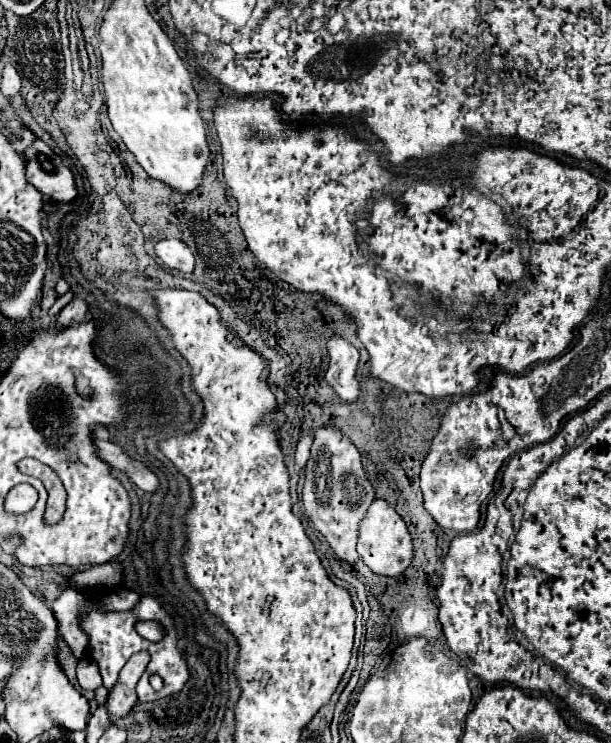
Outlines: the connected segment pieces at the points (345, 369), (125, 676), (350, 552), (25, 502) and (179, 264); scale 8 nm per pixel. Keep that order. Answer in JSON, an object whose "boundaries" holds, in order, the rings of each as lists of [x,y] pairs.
{"boundaries":[[[[333,336],[327,342],[327,350],[331,356],[331,362],[329,362],[325,380],[343,402],[347,404],[355,402],[359,396],[359,384],[355,378],[357,364],[359,364],[357,348],[351,346],[347,340],[343,340],[341,336]]],[[[139,652],[133,658],[129,658],[129,662],[123,666],[117,686],[109,690],[109,696],[107,696],[107,708],[113,718],[123,718],[133,712],[137,704],[135,684],[145,672],[147,664],[149,664],[149,652]]],[[[321,426],[315,430],[311,458],[305,468],[305,486],[301,500],[305,516],[325,536],[337,558],[355,564],[355,560],[359,558],[355,550],[359,524],[361,518],[365,518],[365,510],[375,500],[375,490],[363,472],[359,450],[341,430],[333,426]]],[[[17,484],[7,494],[5,510],[13,514],[23,514],[29,512],[35,506],[35,502],[37,502],[37,490],[29,484]]],[[[161,240],[155,244],[155,254],[163,260],[171,270],[179,270],[183,274],[191,274],[195,270],[195,256],[187,244],[181,240]]]]}

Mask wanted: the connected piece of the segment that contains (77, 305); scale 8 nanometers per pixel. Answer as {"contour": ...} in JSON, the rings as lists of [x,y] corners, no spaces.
{"contour":[[[75,298],[75,300],[71,300],[71,302],[61,310],[61,314],[59,314],[59,318],[57,318],[57,324],[59,324],[59,326],[77,324],[77,322],[81,322],[81,320],[85,318],[87,310],[89,310],[87,302]]]}

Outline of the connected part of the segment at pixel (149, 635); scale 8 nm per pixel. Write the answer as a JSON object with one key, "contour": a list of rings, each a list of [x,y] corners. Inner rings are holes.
{"contour":[[[155,620],[153,622],[137,622],[137,628],[139,628],[139,634],[145,636],[147,640],[157,640],[159,642],[159,638],[165,636],[165,628]]]}

